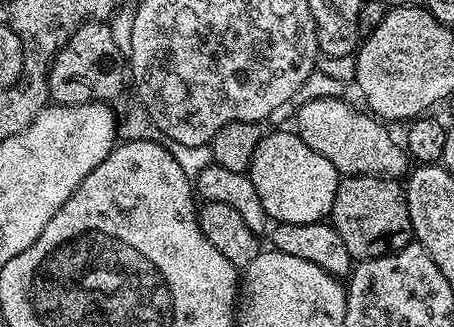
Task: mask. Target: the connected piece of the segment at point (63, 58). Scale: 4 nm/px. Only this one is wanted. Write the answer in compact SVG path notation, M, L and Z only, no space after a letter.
M88 20L82 22L77 29L71 34L70 38L65 43L65 48L60 49L59 53L55 55L55 59L51 62L51 70L47 74L47 88L49 91L49 98L52 103L60 106L76 106L77 104L85 104L86 102L106 102L110 103L111 98L115 98L123 90L123 74L125 78L125 54L120 48L117 48L116 41L113 40L113 35L110 31L108 23L103 20Z

